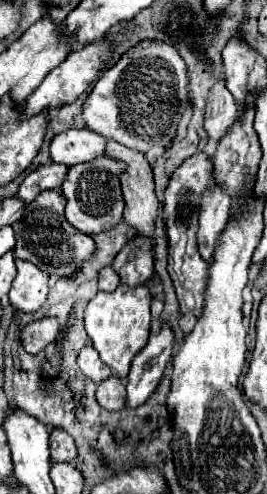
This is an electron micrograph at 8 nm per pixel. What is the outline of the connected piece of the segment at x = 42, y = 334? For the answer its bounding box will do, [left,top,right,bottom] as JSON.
[19,318,61,354]

